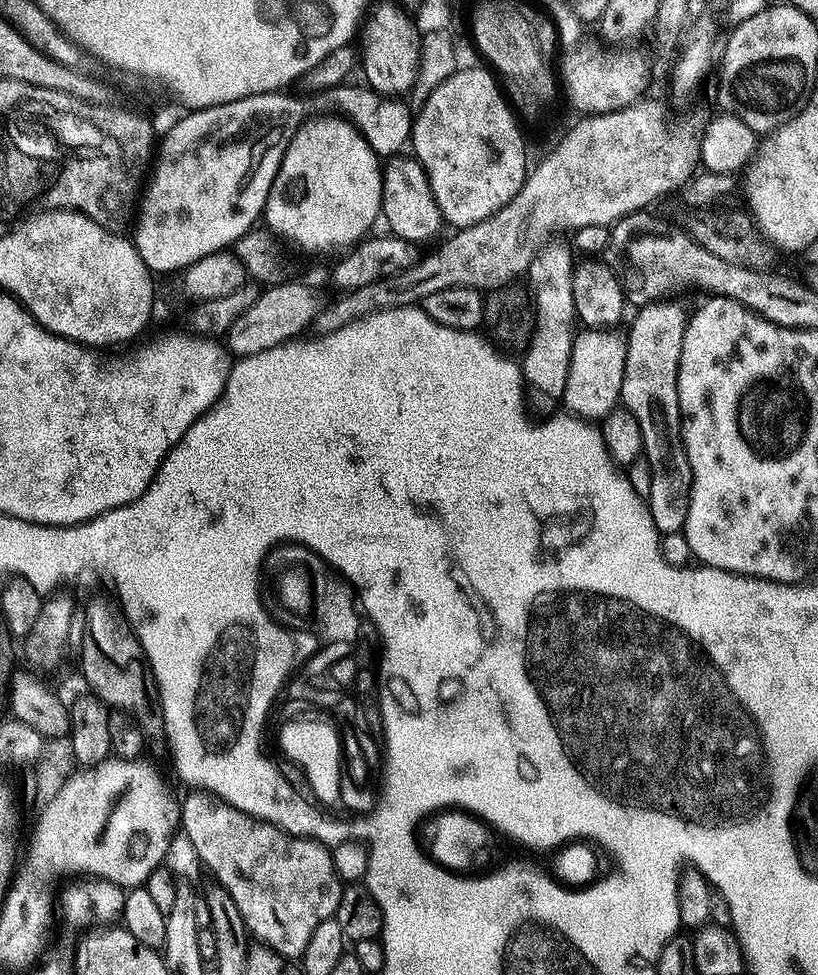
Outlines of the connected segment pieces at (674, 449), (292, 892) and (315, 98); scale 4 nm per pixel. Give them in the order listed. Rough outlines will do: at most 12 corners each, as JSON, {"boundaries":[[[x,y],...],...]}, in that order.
{"boundaries":[[[643,305],[626,332],[620,399],[642,430],[646,499],[679,532],[692,467],[678,402],[689,310]],[[203,790],[182,836],[249,933],[303,957],[335,917],[329,845]],[[366,86],[296,94],[301,127],[340,113],[382,158],[409,143],[410,108]]]}

